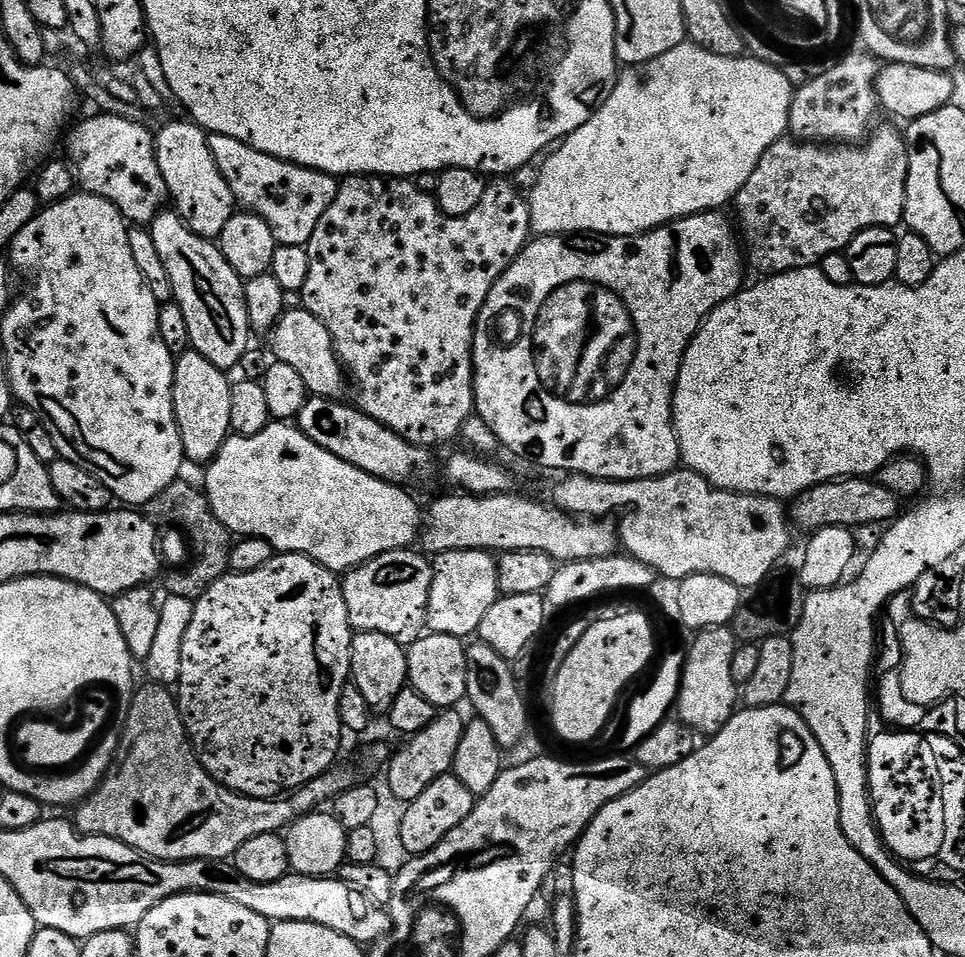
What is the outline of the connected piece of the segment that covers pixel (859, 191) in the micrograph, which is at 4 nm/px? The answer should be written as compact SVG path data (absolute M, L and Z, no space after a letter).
M880 128L868 139L855 144L825 146L819 142L805 142L785 138L774 142L762 162L754 166L754 174L736 196L734 209L740 219L738 232L746 249L746 260L760 274L792 272L795 268L819 265L830 254L844 252L849 242L867 228L897 227L904 218L906 182L908 181L908 142L903 131Z

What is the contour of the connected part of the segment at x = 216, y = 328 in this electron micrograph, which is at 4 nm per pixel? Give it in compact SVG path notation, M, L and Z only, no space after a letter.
M161 210L153 218L150 231L158 256L166 266L172 299L182 306L186 327L190 329L191 351L202 354L206 362L231 370L248 352L248 315L244 297L245 281L232 269L213 241L202 238L186 226L174 210Z

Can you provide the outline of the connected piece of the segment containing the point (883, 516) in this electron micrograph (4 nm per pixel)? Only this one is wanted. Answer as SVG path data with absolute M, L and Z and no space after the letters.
M849 478L832 480L828 484L816 484L808 491L801 492L791 505L790 520L797 529L805 528L805 533L811 534L818 528L830 526L859 530L867 524L887 525L901 515L901 512L900 497L883 488L875 479Z

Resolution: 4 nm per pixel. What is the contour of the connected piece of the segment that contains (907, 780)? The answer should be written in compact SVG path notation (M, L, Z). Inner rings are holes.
M888 736L872 740L874 746L868 746L868 787L872 789L872 806L876 814L876 822L880 829L881 837L893 857L907 862L909 865L922 860L924 856L932 854L938 850L942 844L942 834L944 834L944 820L942 820L942 800L940 800L940 790L938 782L932 780L932 776L926 776L924 766L916 762L902 762L898 754L898 746L906 746L908 750L918 748L918 740L910 736Z

